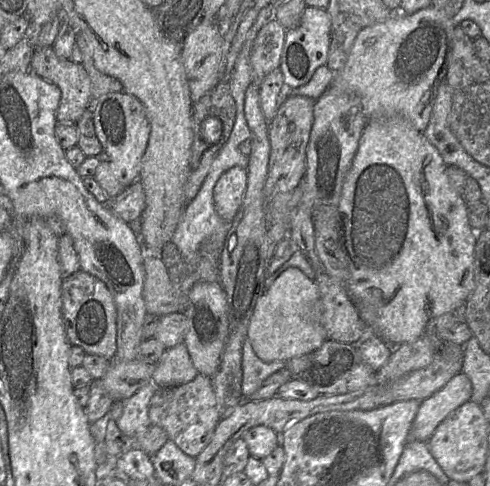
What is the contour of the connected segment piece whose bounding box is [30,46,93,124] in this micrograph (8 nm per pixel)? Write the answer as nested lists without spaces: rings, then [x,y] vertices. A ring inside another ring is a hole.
[[[52,46],[35,48],[30,62],[30,70],[60,89],[61,97],[56,113],[57,123],[76,124],[85,110],[92,107],[91,82],[87,72],[81,64],[58,57]]]

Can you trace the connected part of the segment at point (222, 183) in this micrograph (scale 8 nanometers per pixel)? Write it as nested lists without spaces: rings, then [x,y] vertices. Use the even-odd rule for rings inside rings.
[[[235,166],[222,174],[215,184],[213,191],[215,210],[223,220],[233,221],[243,201],[247,182],[247,169]]]

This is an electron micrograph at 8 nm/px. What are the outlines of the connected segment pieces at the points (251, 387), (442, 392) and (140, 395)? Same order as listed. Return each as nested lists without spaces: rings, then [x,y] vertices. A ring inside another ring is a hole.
[[[249,339],[242,346],[242,396],[249,398],[272,374],[286,367],[283,360],[264,362],[254,352]]]
[[[462,372],[423,400],[413,420],[409,438],[427,442],[437,426],[464,403],[471,401],[472,383]]]
[[[151,382],[122,401],[123,413],[115,422],[125,435],[136,440],[136,449],[140,449],[143,435],[152,426],[148,415],[149,403],[158,388],[160,387]]]

